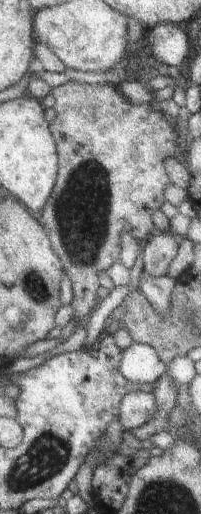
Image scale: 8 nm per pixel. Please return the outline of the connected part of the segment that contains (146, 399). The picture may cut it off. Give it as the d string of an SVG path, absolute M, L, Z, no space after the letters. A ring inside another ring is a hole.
M134 391L127 394L121 404L120 422L126 431L133 431L147 423L157 411L152 392Z

